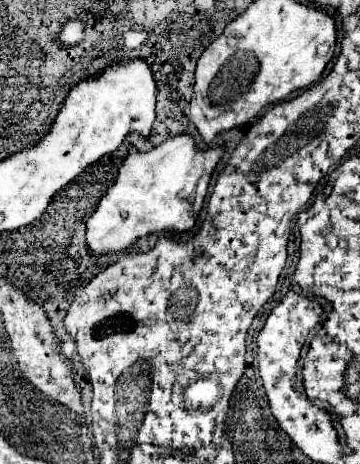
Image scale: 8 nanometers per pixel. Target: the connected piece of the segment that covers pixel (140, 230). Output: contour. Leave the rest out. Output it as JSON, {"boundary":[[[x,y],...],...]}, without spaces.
{"boundary":[[[176,135],[146,153],[130,149],[118,167],[116,181],[86,221],[86,247],[92,259],[126,251],[146,235],[190,231],[202,211],[212,171],[222,153],[222,147],[198,151],[190,135]]]}

